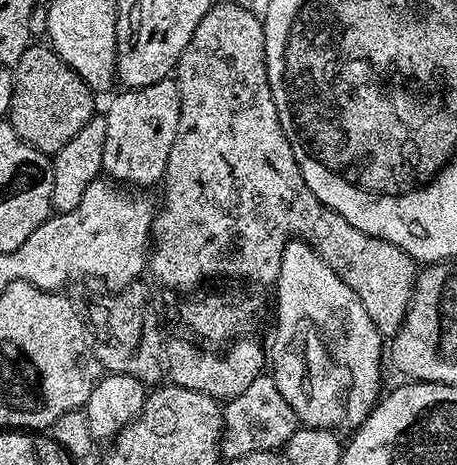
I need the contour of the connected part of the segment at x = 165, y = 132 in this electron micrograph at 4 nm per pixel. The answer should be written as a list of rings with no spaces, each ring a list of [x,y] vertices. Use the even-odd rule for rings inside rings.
[[[174,79],[158,80],[144,88],[128,88],[120,91],[120,96],[111,100],[105,109],[105,158],[103,172],[112,181],[123,186],[134,186],[147,190],[150,184],[158,185],[163,178],[163,171],[169,162],[169,150],[173,150],[173,138],[177,138],[177,122],[181,118],[181,98]]]

